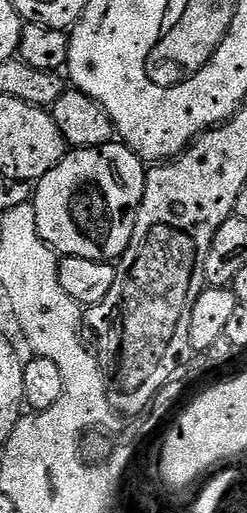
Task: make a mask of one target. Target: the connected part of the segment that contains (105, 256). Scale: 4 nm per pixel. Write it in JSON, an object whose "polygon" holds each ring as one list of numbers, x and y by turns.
{"polygon":[[119,140,85,150,69,149,64,159,50,168,50,172,46,172,46,176,42,176,34,186,31,203,36,213,40,239,52,247,57,255,65,258,115,263,126,252,130,236,134,236,134,224,144,195,145,173,144,159,139,158,129,146]]}

